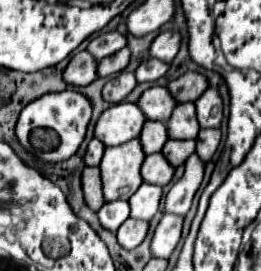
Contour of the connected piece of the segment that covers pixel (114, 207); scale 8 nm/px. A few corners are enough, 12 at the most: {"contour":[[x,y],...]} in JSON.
{"contour":[[105,202],[97,212],[103,228],[117,232],[129,218],[129,204]]}

